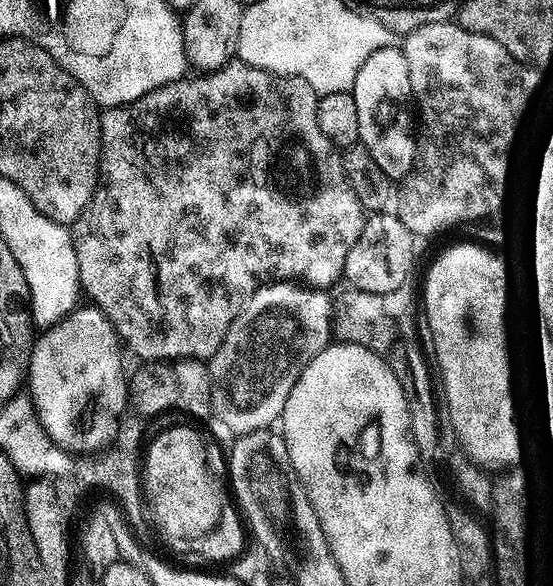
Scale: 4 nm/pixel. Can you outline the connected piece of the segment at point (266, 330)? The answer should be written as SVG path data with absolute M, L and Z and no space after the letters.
M274 282L265 284L239 310L231 322L219 350L209 357L211 374L211 402L213 416L221 419L233 434L254 432L276 425L281 419L287 398L299 382L299 374L327 345L331 343L333 300L328 291L311 288L300 282Z

